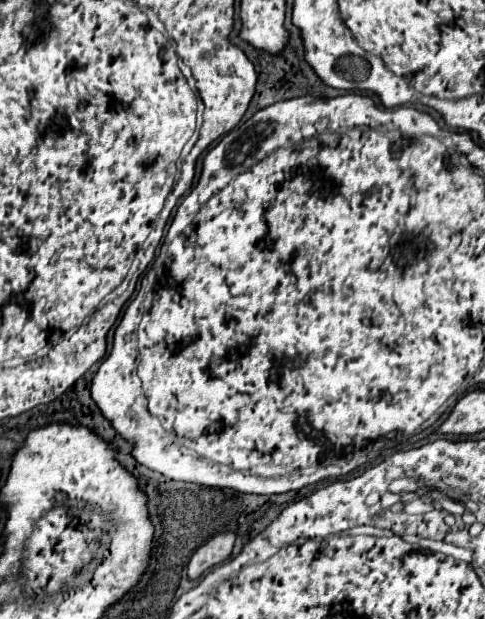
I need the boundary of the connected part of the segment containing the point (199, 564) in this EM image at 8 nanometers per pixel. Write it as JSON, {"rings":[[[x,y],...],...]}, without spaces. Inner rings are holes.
{"rings":[[[225,531],[225,533],[215,535],[211,541],[207,541],[203,547],[199,547],[193,553],[193,557],[191,557],[189,565],[187,565],[189,577],[199,579],[207,569],[227,561],[231,551],[233,551],[233,545],[235,545],[235,533]]]}

